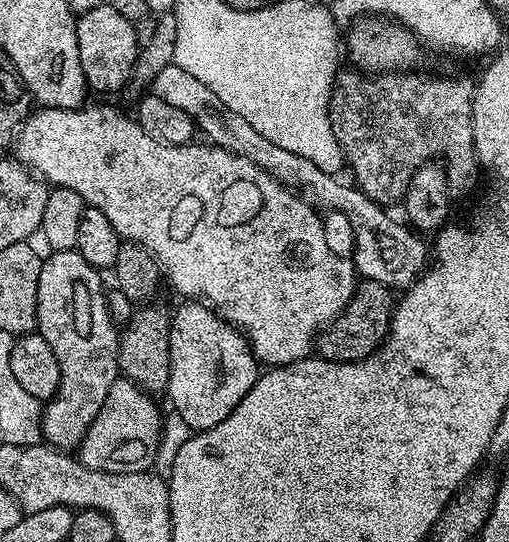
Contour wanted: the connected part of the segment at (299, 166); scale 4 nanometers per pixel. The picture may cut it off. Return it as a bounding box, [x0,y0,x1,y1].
[149,64,428,292]

